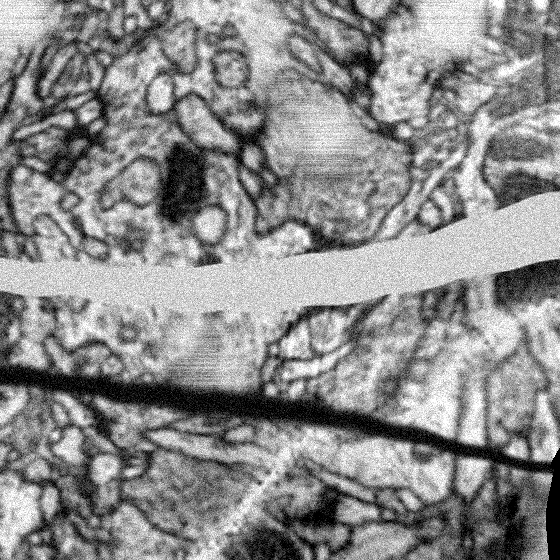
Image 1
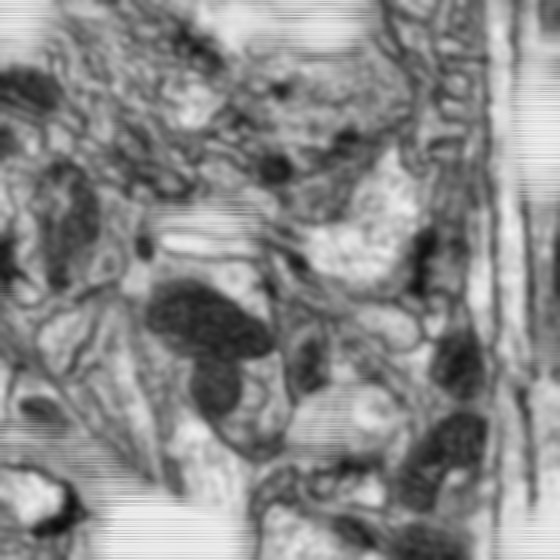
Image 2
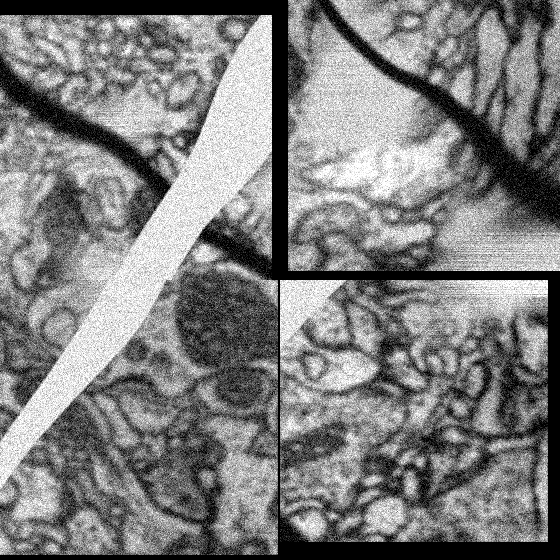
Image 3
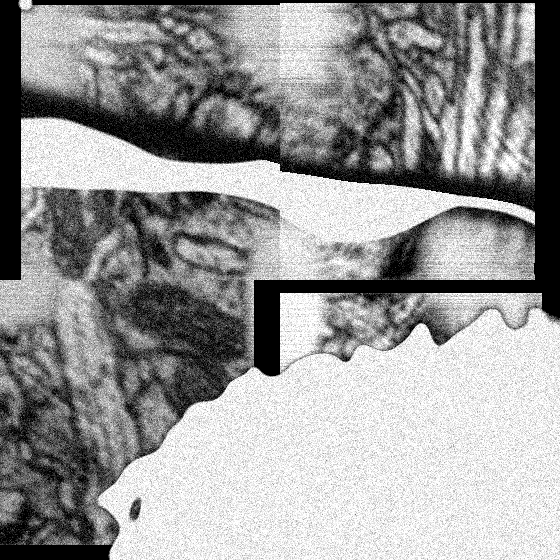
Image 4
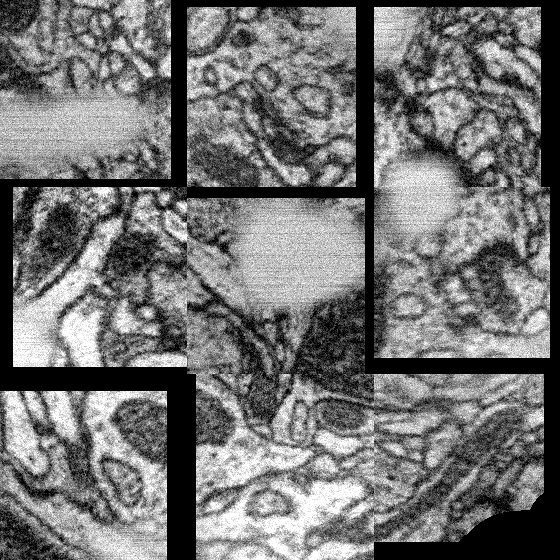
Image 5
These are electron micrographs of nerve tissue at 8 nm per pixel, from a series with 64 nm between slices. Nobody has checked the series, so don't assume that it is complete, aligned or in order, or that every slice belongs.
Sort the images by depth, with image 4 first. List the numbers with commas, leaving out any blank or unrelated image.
4, 2, 3, 5, 1

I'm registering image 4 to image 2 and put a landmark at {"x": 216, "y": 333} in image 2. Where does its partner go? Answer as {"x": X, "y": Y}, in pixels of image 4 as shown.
{"x": 200, "y": 340}

